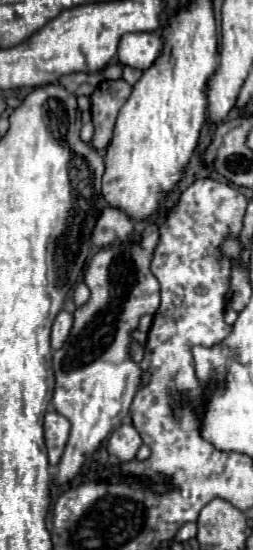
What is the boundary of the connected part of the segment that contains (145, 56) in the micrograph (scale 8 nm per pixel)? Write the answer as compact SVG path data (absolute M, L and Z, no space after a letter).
M141 32L141 34L129 34L121 38L117 58L123 66L147 70L153 66L153 62L163 56L165 42L159 32Z

